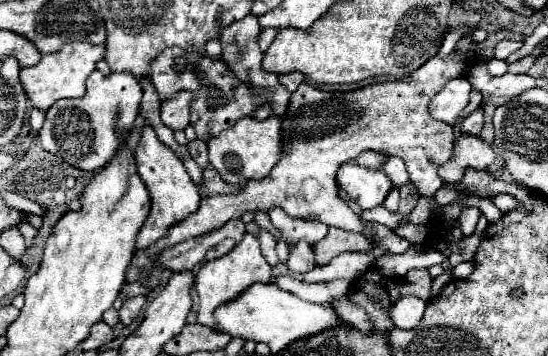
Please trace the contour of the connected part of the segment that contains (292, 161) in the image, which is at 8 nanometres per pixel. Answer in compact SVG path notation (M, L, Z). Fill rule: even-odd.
M451 52L443 60L433 56L407 80L371 84L353 92L323 92L303 82L299 90L291 94L289 114L283 118L285 154L271 170L271 174L261 180L247 182L245 188L235 188L227 182L221 182L221 176L213 168L205 170L205 184L201 186L203 200L199 210L191 214L185 222L169 228L169 234L161 238L161 242L153 244L143 252L137 252L129 266L127 282L141 282L149 290L155 290L161 280L161 268L153 268L153 260L161 248L217 230L231 218L241 216L243 212L269 212L271 208L281 208L291 218L317 214L319 222L359 232L371 244L377 244L377 238L363 226L361 218L339 198L339 190L335 184L337 168L347 160L355 160L361 150L381 150L385 154L403 158L407 164L407 172L411 174L411 183L419 194L432 197L443 186L441 178L437 178L437 168L445 164L453 154L453 128L447 122L435 120L427 112L427 106L431 98L445 86L445 82L449 82L449 78L465 76L465 72L467 64L461 62L455 52ZM145 268L153 268L147 280L139 276L139 272Z

